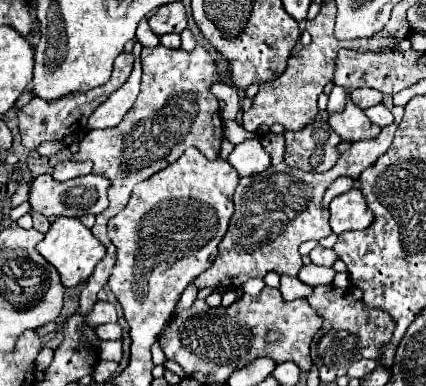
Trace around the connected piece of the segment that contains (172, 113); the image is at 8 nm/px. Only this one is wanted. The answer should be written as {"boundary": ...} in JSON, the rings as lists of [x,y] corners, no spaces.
{"boundary":[[[158,45],[154,49],[144,47],[142,49],[142,91],[140,91],[134,107],[126,113],[126,117],[120,121],[120,125],[116,125],[112,129],[94,129],[94,131],[88,131],[84,135],[84,139],[80,141],[80,151],[74,153],[72,159],[74,161],[92,161],[94,163],[94,173],[108,175],[108,179],[112,179],[112,187],[108,191],[110,205],[100,215],[96,215],[96,225],[92,227],[94,237],[98,237],[104,243],[106,255],[96,265],[94,273],[86,281],[86,287],[84,287],[84,291],[80,295],[80,313],[82,315],[90,313],[90,309],[94,307],[96,293],[106,285],[108,275],[110,275],[110,271],[114,267],[114,261],[116,261],[116,249],[112,247],[112,241],[106,235],[106,223],[108,223],[108,219],[118,215],[128,205],[128,199],[132,195],[134,185],[144,181],[144,179],[148,179],[148,177],[152,177],[160,169],[168,167],[172,161],[176,161],[186,151],[186,147],[198,147],[200,153],[206,155],[208,159],[216,159],[218,157],[224,133],[222,133],[222,119],[220,119],[218,99],[210,91],[210,87],[214,83],[218,83],[218,81],[220,81],[220,71],[216,67],[216,59],[202,45],[196,45],[192,51],[166,49],[164,45]]]}

